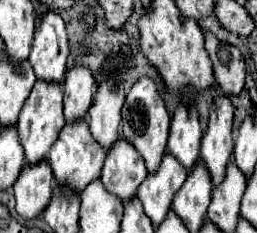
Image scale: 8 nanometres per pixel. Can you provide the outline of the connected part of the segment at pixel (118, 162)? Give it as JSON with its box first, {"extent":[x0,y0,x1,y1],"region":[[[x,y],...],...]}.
{"extent":[101,137,147,201],"region":[[[119,137],[107,149],[105,165],[101,171],[103,185],[107,185],[107,191],[119,195],[123,201],[129,201],[145,177],[147,169],[143,157],[127,139]]]}

